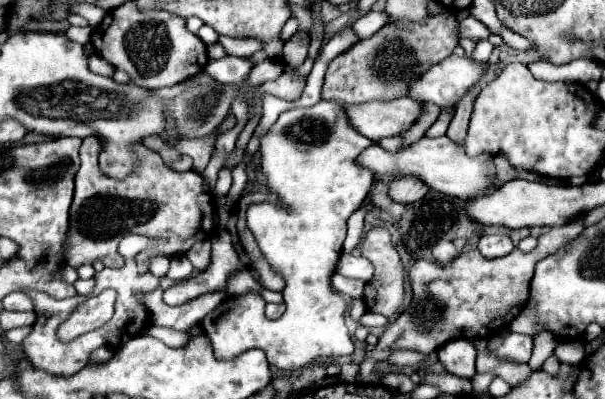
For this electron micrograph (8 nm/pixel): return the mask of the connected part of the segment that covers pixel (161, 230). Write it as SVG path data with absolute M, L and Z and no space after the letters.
M85 137L79 157L81 167L75 175L75 197L71 205L71 229L67 235L65 245L65 261L71 267L81 267L85 263L93 263L95 259L101 259L107 267L121 267L125 259L119 255L117 247L119 241L127 233L139 233L145 237L159 237L163 239L161 247L153 247L153 255L139 253L137 255L137 267L139 273L149 271L149 261L153 257L175 257L185 255L193 243L197 241L199 233L205 231L205 237L213 233L213 229L203 227L205 217L205 201L213 201L209 193L203 191L203 177L195 171L177 173L169 169L161 155L137 145L135 153L141 157L141 165L135 167L127 179L113 179L109 175L103 175L99 169L99 151L101 151L101 139L97 137Z

